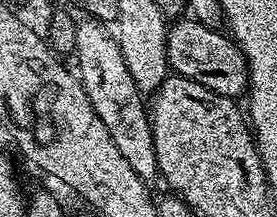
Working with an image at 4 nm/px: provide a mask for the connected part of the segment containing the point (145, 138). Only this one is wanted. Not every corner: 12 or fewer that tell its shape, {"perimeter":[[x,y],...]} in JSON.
{"perimeter":[[76,23],[79,79],[112,141],[147,183],[149,112],[111,28]]}

